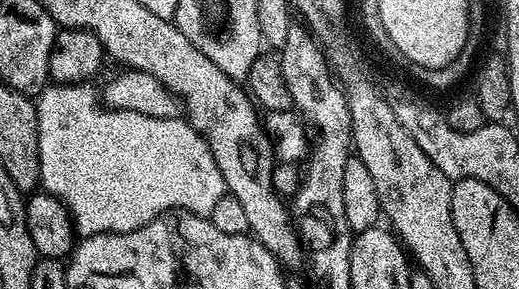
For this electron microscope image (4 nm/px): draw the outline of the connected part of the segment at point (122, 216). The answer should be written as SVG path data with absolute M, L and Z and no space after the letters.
M51 83L38 94L40 97L35 101L39 185L42 192L51 193L67 208L76 234L84 238L102 233L133 231L172 211L210 215L217 199L227 193L227 184L217 167L217 159L213 159L213 151L209 151L207 140L196 129L174 129L177 121L173 117L157 119L137 111L116 108L108 111L101 104L100 94L99 97L95 94L93 86L91 83Z

